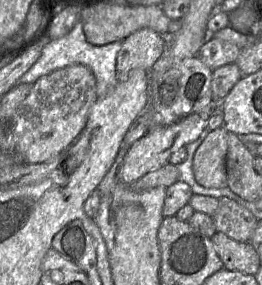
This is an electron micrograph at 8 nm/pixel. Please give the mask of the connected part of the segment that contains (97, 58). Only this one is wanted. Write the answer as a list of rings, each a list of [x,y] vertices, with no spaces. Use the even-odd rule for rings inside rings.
[[[80,20],[74,28],[65,36],[51,40],[42,50],[39,59],[19,79],[19,83],[33,84],[40,77],[47,75],[54,70],[67,66],[81,64],[88,67],[95,76],[96,90],[98,97],[108,94],[118,80],[116,77],[116,59],[123,41],[115,41],[106,45],[92,45],[85,37],[83,22]]]

